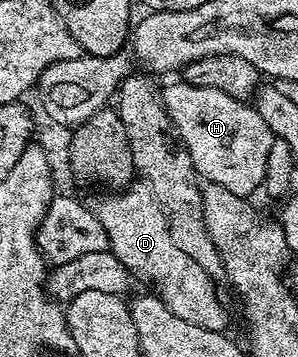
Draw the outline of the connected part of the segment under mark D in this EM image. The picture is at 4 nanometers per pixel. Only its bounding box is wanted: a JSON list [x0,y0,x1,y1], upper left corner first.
[97,184,227,332]

